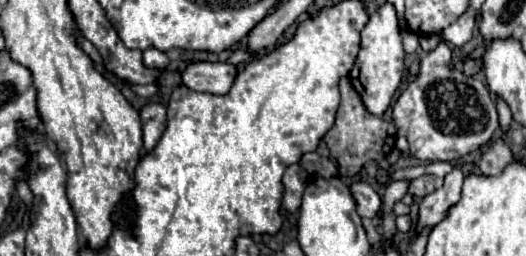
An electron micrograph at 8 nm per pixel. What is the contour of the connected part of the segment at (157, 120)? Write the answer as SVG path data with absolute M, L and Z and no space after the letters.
M146 105L140 113L143 132L144 153L148 155L156 143L160 141L164 129L166 129L166 107L164 105Z

